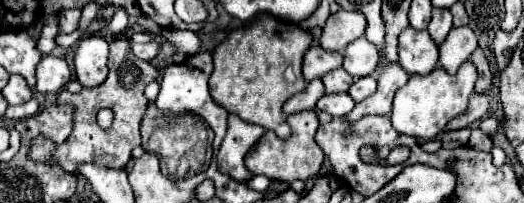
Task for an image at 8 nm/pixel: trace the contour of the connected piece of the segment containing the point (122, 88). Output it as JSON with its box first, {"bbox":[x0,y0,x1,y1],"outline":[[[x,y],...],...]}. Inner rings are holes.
{"bbox":[31,37,159,173],"outline":[[[119,37],[111,41],[111,53],[109,53],[109,75],[107,79],[93,87],[93,89],[81,89],[81,93],[73,95],[67,89],[63,89],[57,95],[57,103],[71,105],[73,107],[73,131],[69,139],[61,145],[49,143],[45,137],[37,137],[31,145],[31,159],[33,161],[49,161],[51,157],[57,159],[57,163],[69,171],[75,173],[79,163],[95,163],[103,167],[123,169],[127,161],[131,159],[131,151],[141,145],[141,119],[147,109],[147,97],[143,95],[143,89],[149,81],[155,81],[159,77],[157,69],[149,61],[141,61],[139,57],[133,57],[129,49],[129,41],[125,37]],[[109,107],[115,113],[111,129],[101,129],[95,121],[97,111]]]}

